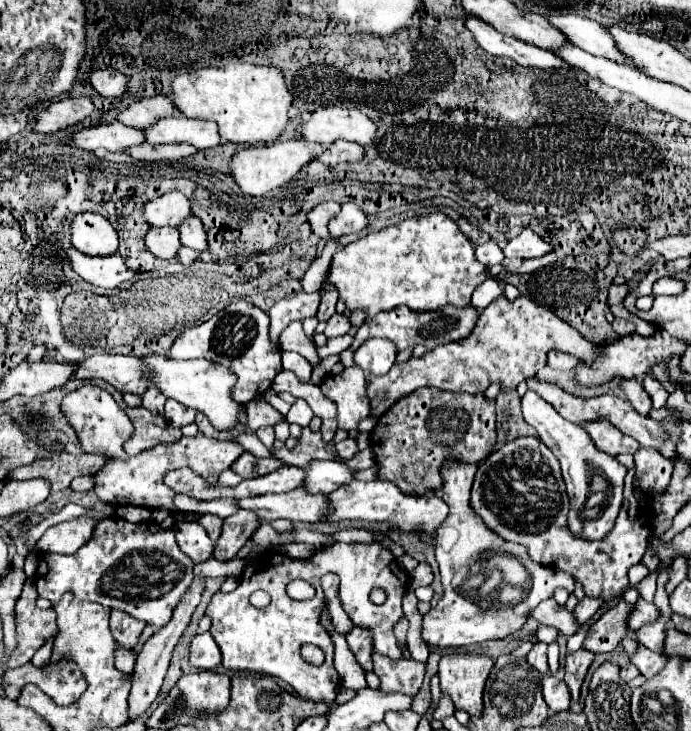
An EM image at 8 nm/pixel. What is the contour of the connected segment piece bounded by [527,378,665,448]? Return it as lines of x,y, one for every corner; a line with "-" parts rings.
529,380
527,382
529,388
533,388
547,404
551,404
559,416
563,416
565,420
573,422
573,424
585,424
585,422
593,422
593,420
607,420
611,422
617,430
621,430
623,434
629,434
633,436
641,446
651,446
651,448
659,448
665,434
659,430
659,424
647,416
639,416
639,412
635,412
631,408
631,404
627,404
625,400
617,398
617,396
611,396
611,394
603,394
603,396
597,396
597,398
577,398
577,396
571,396
567,392
563,392
561,388
557,388
555,384
545,384
545,382
537,382
537,380

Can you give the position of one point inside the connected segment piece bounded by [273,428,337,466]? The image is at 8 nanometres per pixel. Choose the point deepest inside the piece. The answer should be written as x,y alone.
309,447

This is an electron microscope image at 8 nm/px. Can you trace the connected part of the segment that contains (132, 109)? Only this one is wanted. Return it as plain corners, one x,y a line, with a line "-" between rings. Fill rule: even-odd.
153,96
153,98
141,98
133,102
129,108
117,114
117,122
129,126
129,128
147,128
155,124
159,118
179,114
171,100
167,96

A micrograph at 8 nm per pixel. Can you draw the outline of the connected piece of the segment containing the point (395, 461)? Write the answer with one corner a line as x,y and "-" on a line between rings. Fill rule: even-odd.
419,388
411,396
399,400
391,410
387,410
371,430
369,448
377,462
377,478
391,480
401,492
407,494
423,494
427,488
441,490
443,478
437,476
439,460
457,460
465,464
479,464
483,458
491,454
495,446
495,402
487,400
485,394
455,394
455,392
441,392
435,388

